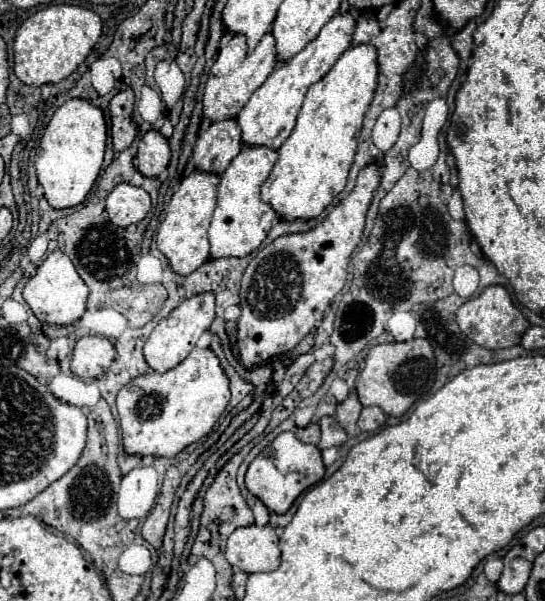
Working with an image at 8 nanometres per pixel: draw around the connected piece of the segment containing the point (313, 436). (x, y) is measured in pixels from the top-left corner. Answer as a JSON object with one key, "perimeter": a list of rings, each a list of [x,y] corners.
{"perimeter":[[[307,425],[305,429],[301,429],[299,433],[301,441],[303,443],[311,443],[311,445],[317,445],[319,443],[319,425]]]}

